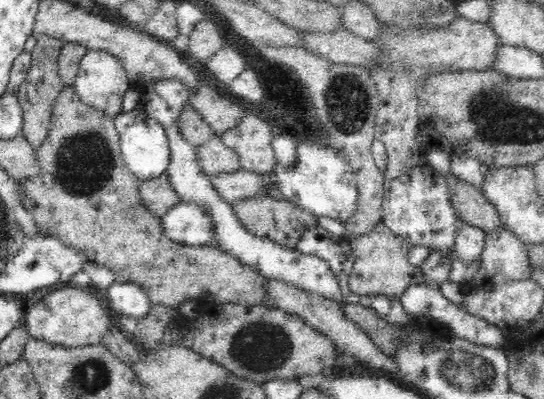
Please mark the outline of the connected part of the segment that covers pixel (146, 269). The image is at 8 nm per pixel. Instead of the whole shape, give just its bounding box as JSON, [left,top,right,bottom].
[18,85,271,308]

